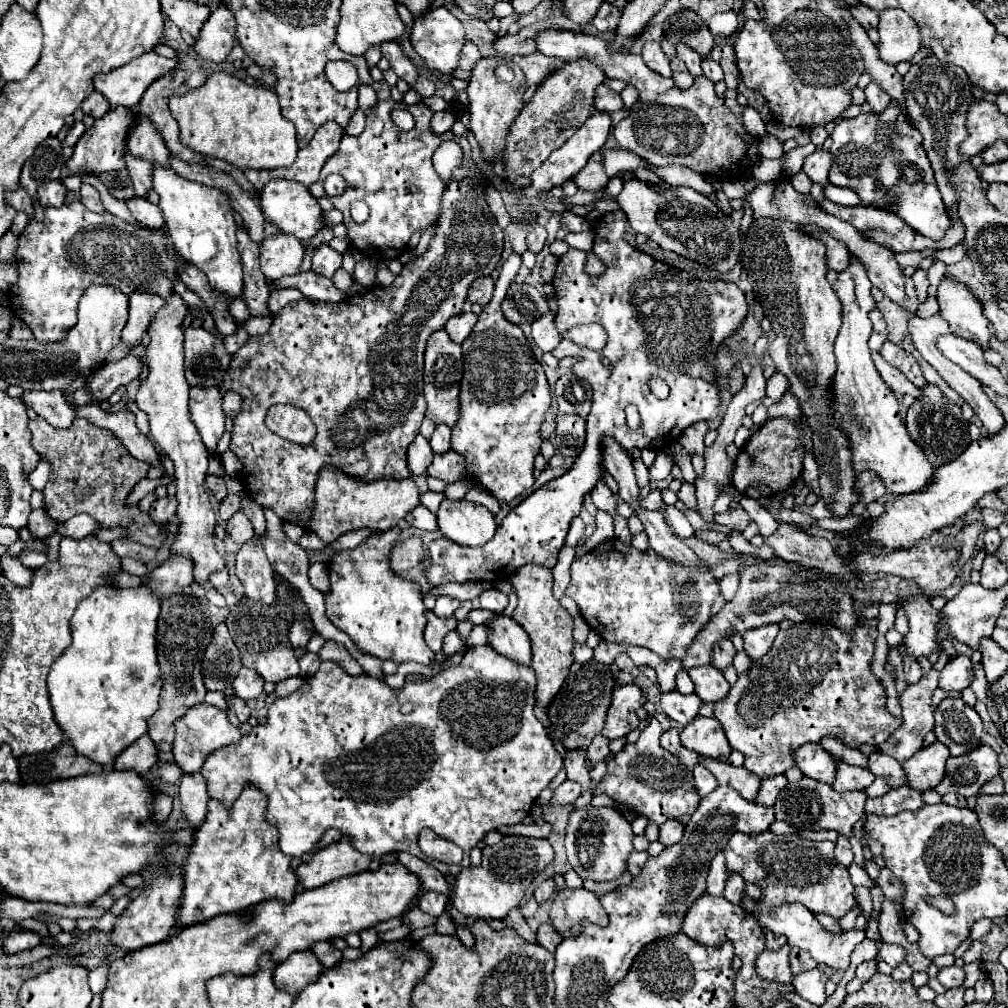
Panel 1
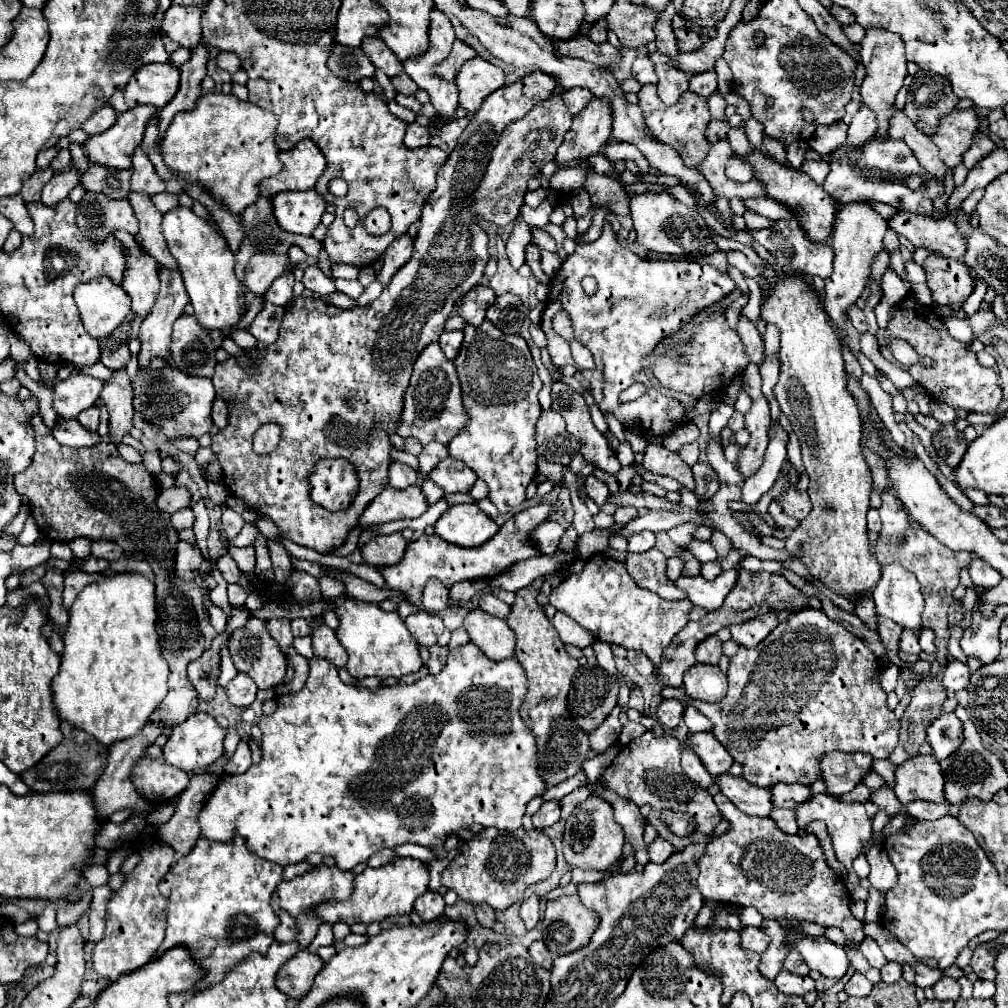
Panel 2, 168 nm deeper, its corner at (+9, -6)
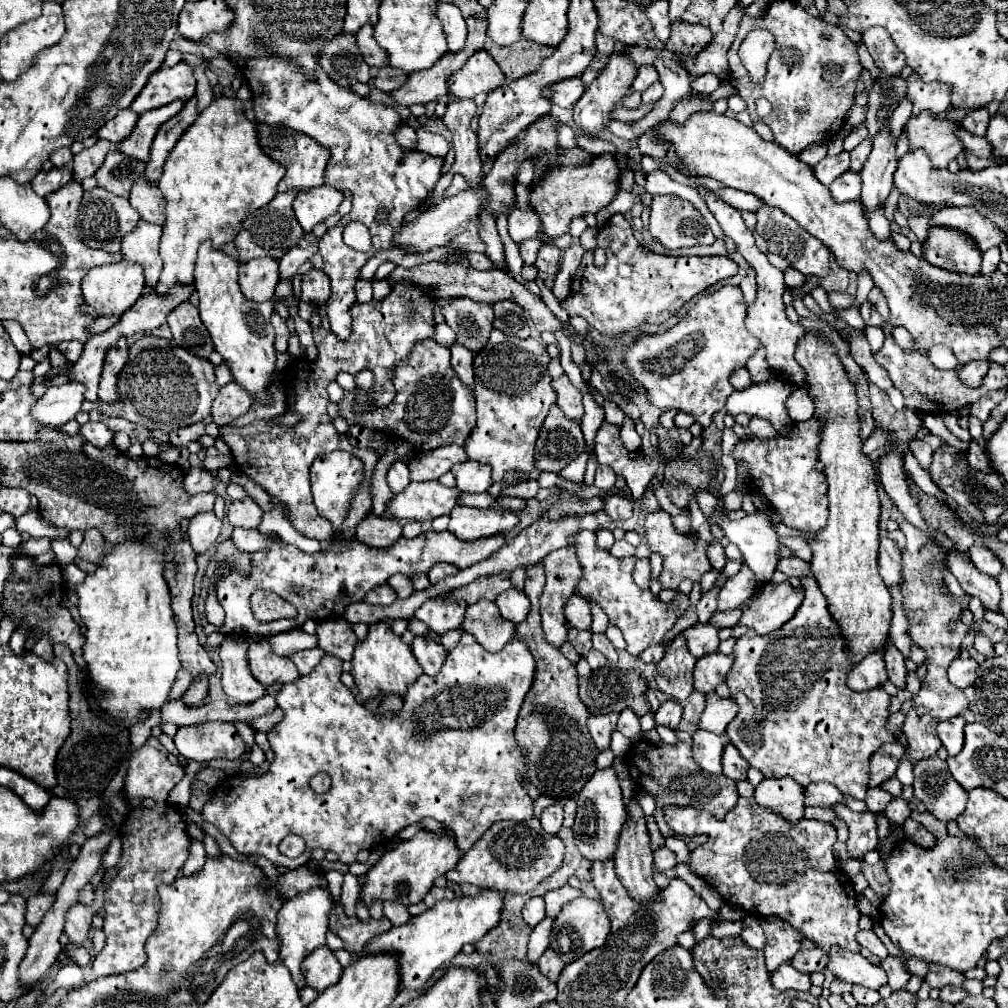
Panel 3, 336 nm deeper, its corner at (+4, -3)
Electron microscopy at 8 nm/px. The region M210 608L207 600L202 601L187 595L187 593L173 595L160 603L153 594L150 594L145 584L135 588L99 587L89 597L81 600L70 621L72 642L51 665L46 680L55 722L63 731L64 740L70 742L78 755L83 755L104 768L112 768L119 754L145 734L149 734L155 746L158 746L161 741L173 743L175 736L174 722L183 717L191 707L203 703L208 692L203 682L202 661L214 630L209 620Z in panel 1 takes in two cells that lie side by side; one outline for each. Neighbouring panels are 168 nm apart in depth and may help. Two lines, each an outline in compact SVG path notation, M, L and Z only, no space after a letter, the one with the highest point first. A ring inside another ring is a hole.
M145 584L135 588L97 588L77 606L70 621L72 642L49 670L46 683L51 707L64 740L70 742L78 755L104 768L112 768L126 747L147 734L148 718L159 709L163 686L156 652L160 604Z
M187 593L173 595L160 604L157 620L156 652L157 662L163 677L160 691L159 709L148 718L147 734L158 746L161 741L173 743L175 736L174 722L183 717L191 707L204 702L208 692L202 676L202 661L207 646L211 642L214 628L209 620L208 601L191 597Z

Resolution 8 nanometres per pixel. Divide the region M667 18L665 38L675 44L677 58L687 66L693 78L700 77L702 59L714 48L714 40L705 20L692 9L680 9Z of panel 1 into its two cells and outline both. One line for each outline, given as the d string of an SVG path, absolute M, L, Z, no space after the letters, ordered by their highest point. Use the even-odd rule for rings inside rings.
M680 9L667 18L665 38L673 44L684 44L706 59L714 48L714 40L705 20L692 9Z
M678 43L675 44L677 58L687 66L687 70L691 73L693 78L700 77L703 73L701 69L702 58L700 55L693 49L687 47L687 45Z

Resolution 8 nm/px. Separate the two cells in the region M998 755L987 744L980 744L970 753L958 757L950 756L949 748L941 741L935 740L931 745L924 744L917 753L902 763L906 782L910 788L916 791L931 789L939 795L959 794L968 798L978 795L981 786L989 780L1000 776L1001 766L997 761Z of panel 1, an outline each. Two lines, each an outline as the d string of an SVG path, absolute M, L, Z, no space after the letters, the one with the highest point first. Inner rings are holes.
M935 740L931 745L924 744L924 747L902 763L908 786L922 792L937 786L944 778L949 758L949 748L941 741Z
M980 744L970 753L958 757L950 756L946 762L945 775L941 783L930 788L939 795L959 794L968 798L978 795L981 786L1000 776L998 755L987 744Z

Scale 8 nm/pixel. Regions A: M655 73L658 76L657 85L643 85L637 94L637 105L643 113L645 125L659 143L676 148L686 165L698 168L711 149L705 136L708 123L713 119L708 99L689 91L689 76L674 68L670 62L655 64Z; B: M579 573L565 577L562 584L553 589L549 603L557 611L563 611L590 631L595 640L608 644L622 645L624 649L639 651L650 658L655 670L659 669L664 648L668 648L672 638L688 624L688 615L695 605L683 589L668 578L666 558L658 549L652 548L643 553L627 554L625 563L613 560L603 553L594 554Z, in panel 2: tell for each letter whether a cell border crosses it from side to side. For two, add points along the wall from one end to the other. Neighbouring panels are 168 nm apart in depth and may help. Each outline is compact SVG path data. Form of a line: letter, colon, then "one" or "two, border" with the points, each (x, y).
A: two, border (657, 85), (657, 95), (668, 105), (673, 104), (688, 90)
B: two, border (625, 563), (624, 566), (629, 576), (641, 588), (651, 590), (667, 599), (688, 598)

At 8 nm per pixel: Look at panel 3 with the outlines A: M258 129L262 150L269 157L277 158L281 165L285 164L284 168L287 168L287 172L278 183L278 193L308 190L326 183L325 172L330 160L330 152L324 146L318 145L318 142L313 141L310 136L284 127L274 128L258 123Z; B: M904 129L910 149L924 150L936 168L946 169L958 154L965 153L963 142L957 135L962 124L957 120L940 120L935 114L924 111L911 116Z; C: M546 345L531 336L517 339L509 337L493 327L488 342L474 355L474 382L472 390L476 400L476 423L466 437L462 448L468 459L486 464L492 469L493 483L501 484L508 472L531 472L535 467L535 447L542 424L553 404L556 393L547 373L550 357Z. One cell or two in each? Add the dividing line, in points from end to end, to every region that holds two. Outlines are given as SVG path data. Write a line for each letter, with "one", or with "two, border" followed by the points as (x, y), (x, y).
A: one
B: one
C: one

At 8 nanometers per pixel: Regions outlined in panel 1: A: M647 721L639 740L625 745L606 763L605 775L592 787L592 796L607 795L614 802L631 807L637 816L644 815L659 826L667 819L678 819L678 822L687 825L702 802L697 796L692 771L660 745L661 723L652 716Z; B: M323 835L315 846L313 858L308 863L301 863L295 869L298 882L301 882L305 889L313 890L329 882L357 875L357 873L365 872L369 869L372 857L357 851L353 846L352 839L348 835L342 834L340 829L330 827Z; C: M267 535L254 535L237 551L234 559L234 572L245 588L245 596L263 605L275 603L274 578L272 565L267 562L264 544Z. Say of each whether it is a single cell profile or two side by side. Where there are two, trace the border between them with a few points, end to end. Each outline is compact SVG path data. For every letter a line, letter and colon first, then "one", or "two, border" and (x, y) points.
A: one
B: two, border (343, 836), (335, 842), (329, 842), (320, 849), (315, 850)
C: one

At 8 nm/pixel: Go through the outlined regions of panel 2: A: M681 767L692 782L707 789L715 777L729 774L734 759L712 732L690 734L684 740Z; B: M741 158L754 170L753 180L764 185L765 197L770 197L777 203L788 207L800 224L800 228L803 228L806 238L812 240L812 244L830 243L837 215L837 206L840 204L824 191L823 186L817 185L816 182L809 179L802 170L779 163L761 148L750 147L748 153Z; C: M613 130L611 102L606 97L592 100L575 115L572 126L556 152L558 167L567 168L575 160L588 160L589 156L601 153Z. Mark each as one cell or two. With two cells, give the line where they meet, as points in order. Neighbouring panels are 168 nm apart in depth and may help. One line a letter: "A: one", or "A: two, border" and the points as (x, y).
A: two, border (683, 746), (686, 745), (700, 759), (703, 766), (714, 778)
B: one
C: one

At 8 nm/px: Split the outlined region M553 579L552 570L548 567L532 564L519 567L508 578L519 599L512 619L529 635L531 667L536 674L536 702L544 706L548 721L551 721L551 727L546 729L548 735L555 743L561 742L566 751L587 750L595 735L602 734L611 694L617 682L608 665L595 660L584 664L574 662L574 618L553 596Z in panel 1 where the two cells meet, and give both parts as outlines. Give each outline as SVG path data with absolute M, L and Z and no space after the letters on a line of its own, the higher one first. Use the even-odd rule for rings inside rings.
M532 564L519 567L514 575L508 578L519 599L512 619L529 635L532 645L531 667L536 674L536 702L544 708L551 704L569 674L571 664L574 663L572 650L576 643L572 635L574 618L553 596L553 579L551 569Z
M590 660L587 663L571 664L561 690L555 694L551 704L545 708L551 727L546 729L555 743L573 751L574 749L587 750L595 735L602 734L605 716L611 704L611 694L616 687L616 680L608 665L599 661Z

